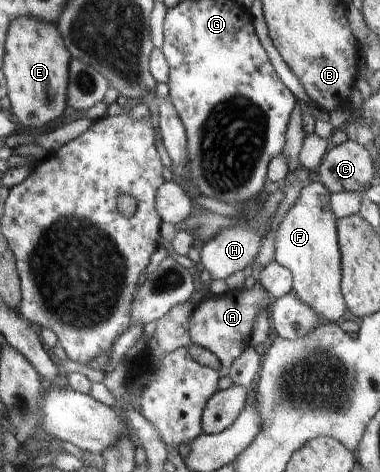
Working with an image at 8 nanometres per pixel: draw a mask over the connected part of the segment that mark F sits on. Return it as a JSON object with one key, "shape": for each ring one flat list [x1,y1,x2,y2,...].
{"shape":[[315,177,302,186,298,201,286,211,274,237,274,261,292,273,296,297,312,307,322,322,338,321,344,311,340,291,340,251,338,251,337,219,330,211,330,190]]}

